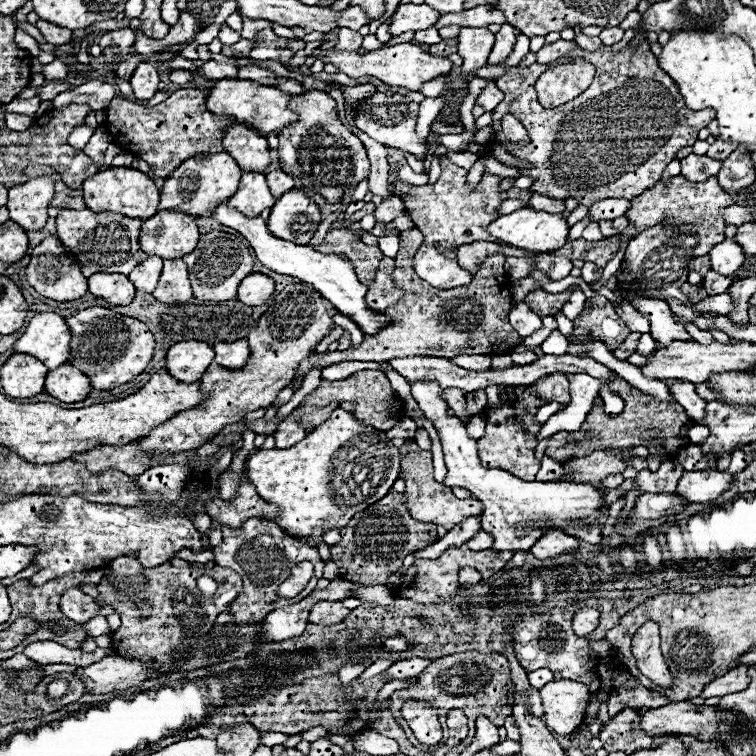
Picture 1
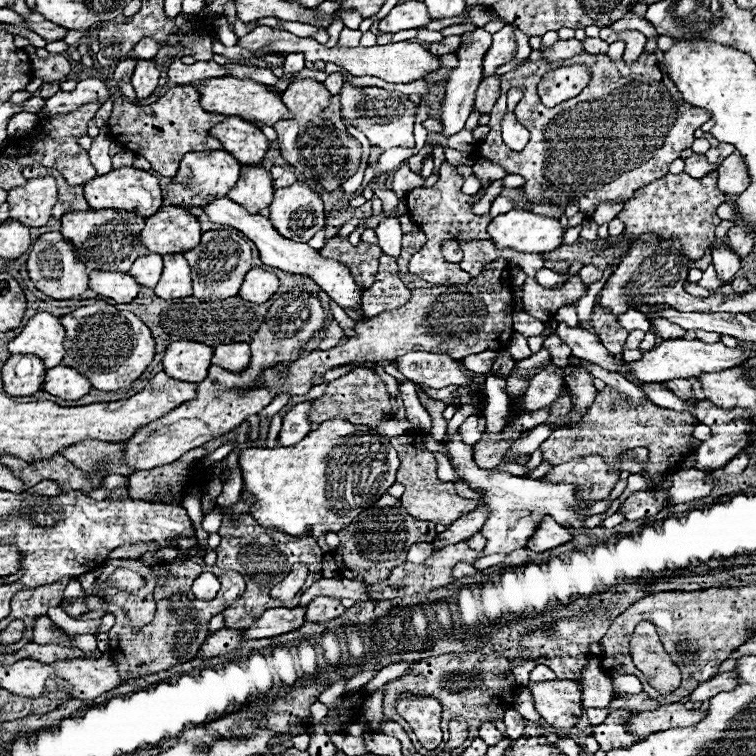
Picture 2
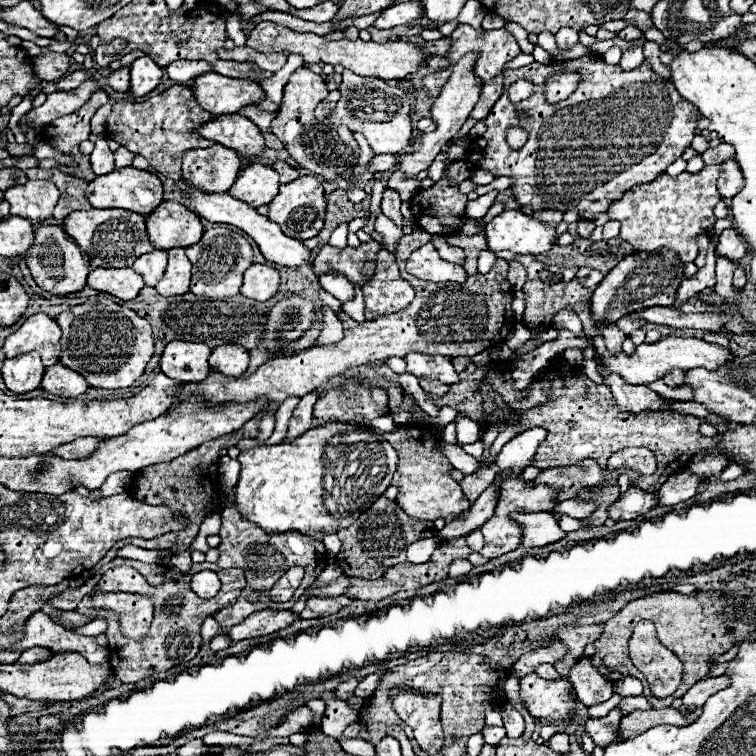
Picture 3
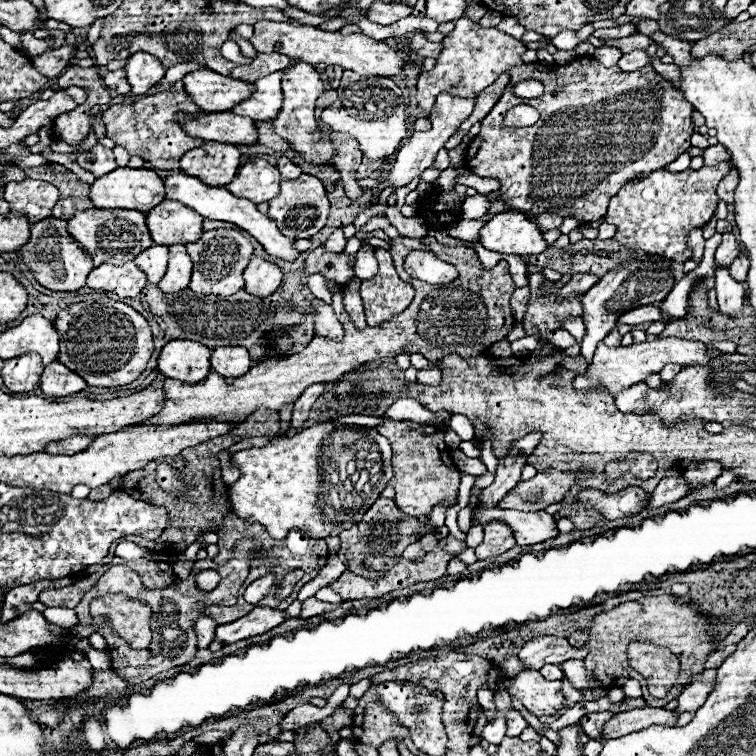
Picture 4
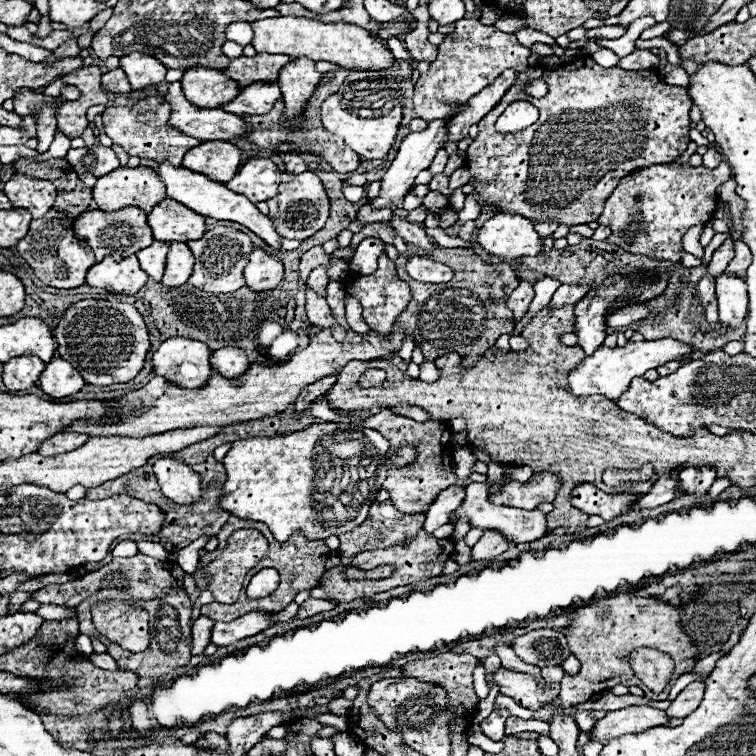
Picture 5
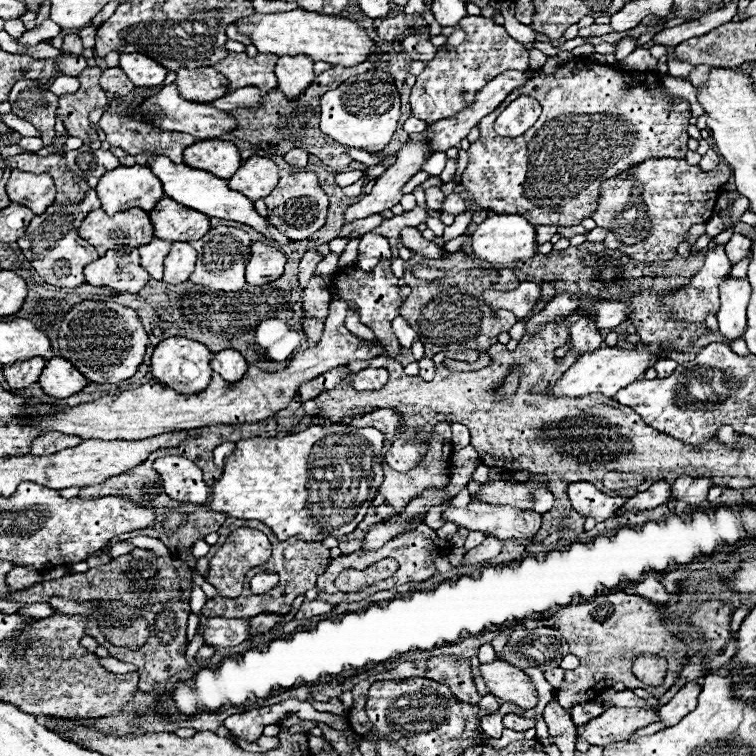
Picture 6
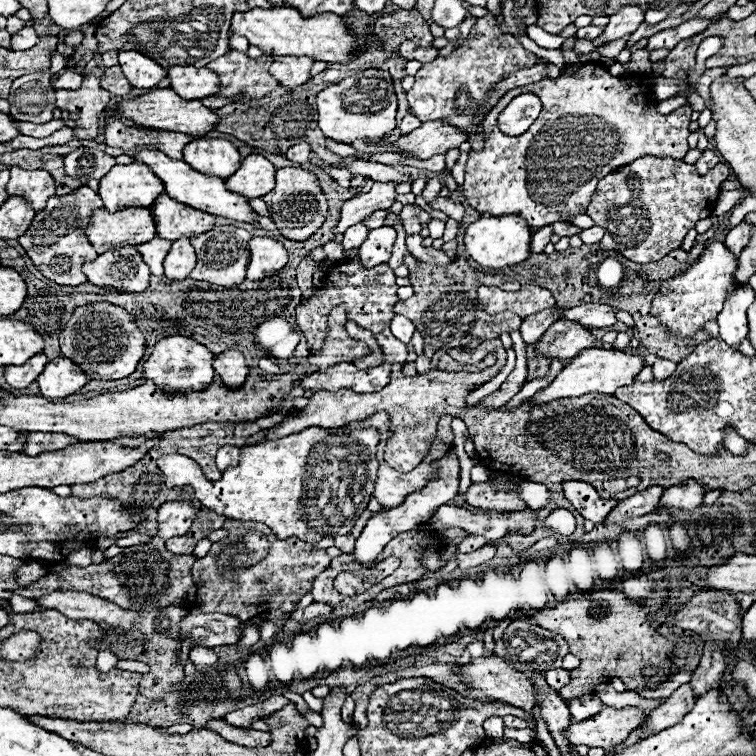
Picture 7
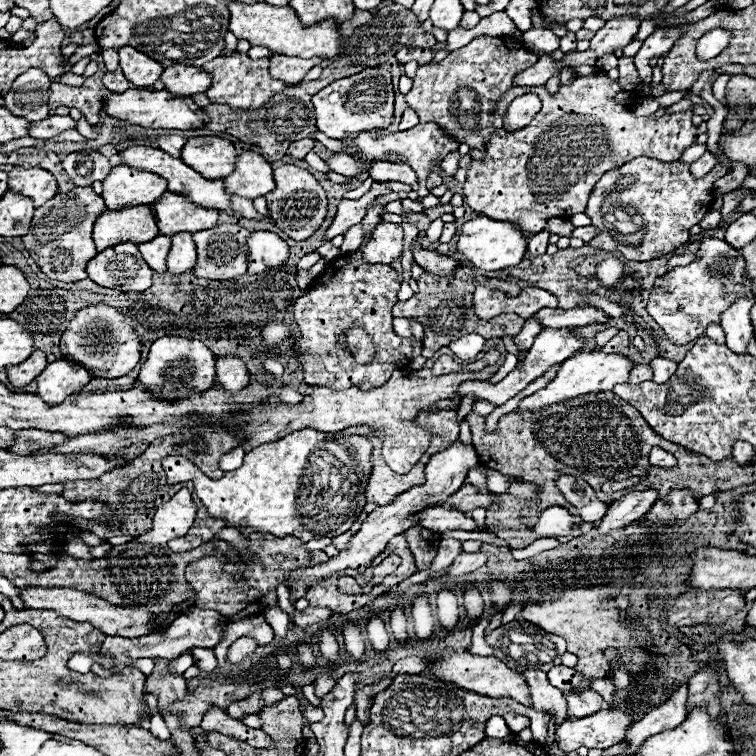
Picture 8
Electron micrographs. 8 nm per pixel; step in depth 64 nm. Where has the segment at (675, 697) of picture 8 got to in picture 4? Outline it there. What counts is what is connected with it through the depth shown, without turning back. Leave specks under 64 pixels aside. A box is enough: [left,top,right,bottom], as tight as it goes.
[676,680,716,712]

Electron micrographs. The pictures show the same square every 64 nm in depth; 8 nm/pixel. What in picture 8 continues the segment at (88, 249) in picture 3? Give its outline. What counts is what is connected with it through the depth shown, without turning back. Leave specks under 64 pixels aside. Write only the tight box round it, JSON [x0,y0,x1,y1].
[92,206,160,252]

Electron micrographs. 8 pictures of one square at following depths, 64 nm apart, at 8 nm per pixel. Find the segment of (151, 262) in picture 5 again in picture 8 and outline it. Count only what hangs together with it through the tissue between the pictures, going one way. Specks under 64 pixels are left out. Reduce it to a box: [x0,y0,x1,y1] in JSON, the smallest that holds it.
[138,236,172,274]

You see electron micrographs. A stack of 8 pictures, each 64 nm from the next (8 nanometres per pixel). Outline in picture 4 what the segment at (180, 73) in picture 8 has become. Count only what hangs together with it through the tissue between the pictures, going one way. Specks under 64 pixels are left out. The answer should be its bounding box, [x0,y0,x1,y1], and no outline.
[184,68,256,112]

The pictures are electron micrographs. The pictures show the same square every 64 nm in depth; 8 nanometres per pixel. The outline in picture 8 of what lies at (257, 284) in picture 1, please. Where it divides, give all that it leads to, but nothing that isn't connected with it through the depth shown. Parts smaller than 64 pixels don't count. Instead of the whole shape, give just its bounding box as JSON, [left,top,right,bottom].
[248,232,288,276]

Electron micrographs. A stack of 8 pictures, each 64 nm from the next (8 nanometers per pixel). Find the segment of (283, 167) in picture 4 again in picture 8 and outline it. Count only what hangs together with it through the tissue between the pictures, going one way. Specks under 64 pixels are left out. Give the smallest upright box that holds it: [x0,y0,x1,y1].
[288,138,314,160]

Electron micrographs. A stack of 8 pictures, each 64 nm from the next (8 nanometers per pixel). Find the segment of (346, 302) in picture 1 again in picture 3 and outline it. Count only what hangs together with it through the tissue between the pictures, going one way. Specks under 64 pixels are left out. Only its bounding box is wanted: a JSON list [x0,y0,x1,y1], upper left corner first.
[182,190,354,302]

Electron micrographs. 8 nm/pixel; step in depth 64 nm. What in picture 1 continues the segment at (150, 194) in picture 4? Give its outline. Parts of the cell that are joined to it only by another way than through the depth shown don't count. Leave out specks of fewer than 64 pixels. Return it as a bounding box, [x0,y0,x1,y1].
[82,166,158,220]

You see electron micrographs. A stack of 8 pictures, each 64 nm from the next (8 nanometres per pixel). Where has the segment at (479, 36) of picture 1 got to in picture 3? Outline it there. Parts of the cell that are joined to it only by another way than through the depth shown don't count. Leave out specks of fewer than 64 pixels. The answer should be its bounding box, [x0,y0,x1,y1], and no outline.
[398,52,482,176]

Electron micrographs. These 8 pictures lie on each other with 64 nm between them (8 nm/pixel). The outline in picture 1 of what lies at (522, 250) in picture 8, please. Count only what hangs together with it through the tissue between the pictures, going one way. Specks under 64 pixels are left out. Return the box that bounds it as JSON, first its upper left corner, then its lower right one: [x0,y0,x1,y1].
[488,208,570,252]

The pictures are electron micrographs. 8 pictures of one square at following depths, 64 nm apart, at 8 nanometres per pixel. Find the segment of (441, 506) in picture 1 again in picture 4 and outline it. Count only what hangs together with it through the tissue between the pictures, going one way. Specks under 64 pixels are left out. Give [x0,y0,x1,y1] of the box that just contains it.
[375,416,460,516]

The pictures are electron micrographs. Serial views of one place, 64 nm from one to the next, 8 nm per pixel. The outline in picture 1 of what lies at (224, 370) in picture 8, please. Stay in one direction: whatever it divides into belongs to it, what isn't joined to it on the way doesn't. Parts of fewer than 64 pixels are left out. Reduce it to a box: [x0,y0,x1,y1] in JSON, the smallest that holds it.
[214,338,250,370]

